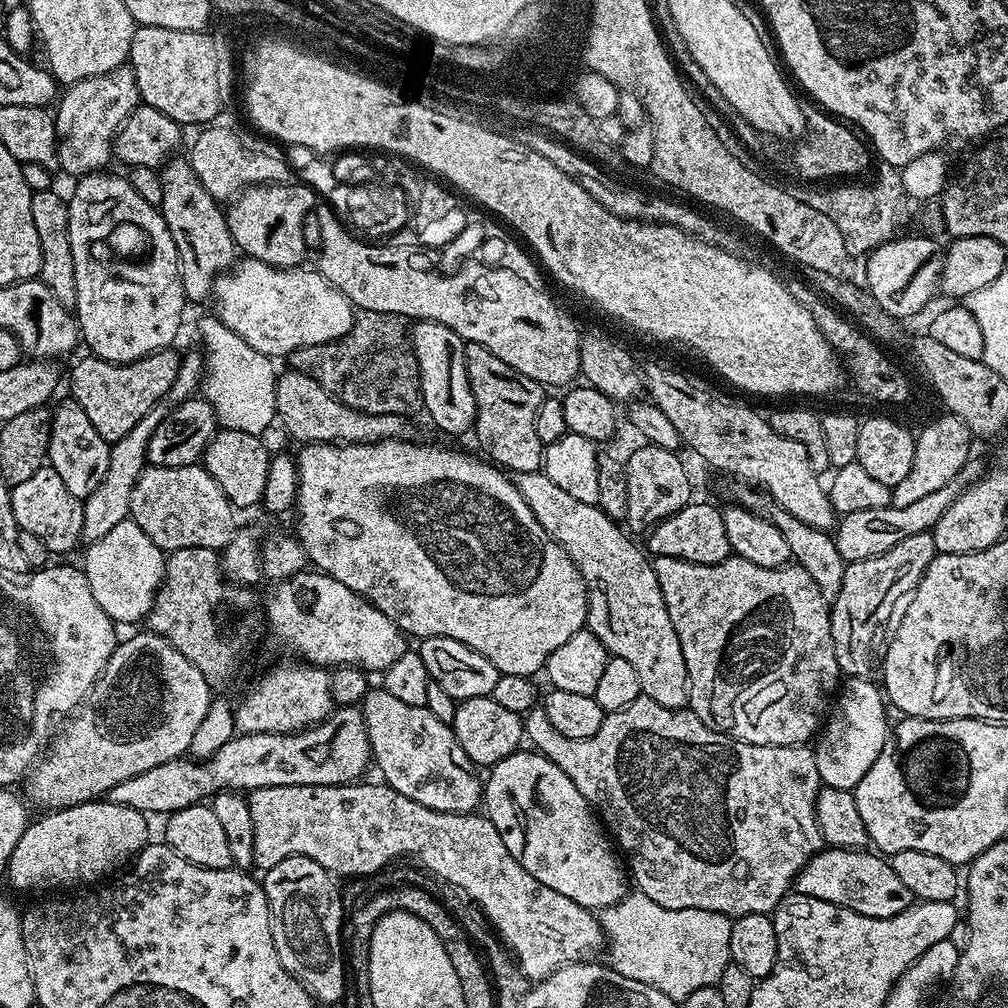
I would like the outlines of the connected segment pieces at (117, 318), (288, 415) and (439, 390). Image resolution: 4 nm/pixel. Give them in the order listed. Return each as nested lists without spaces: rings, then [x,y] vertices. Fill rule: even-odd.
[[[101,170],[98,172],[90,172],[87,176],[79,177],[75,181],[76,189],[73,190],[72,196],[69,195],[67,197],[68,225],[70,226],[70,254],[74,254],[74,278],[78,286],[74,315],[76,317],[79,335],[82,337],[83,343],[84,340],[88,343],[87,351],[91,355],[102,358],[106,362],[129,364],[138,358],[160,352],[163,348],[172,348],[175,345],[176,335],[180,332],[180,323],[184,320],[186,297],[180,271],[178,270],[178,250],[174,246],[174,238],[170,238],[170,230],[166,226],[166,222],[160,216],[159,208],[150,206],[150,202],[142,202],[142,198],[138,198],[137,192],[134,191],[134,186],[130,186],[130,182],[123,175],[111,176],[110,173],[111,171]]]
[[[291,370],[277,375],[276,414],[285,430],[304,444],[373,444],[379,440],[407,440],[413,435],[409,417],[359,412],[331,396],[314,378]]]
[[[433,320],[415,321],[410,328],[410,339],[416,368],[420,372],[423,411],[428,411],[429,418],[452,436],[471,433],[476,422],[476,403],[466,366],[466,341],[454,334],[450,326],[442,326]]]

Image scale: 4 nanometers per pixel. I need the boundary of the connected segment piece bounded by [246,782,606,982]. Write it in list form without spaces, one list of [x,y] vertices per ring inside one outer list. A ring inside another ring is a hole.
[[[383,782],[364,784],[335,784],[334,786],[266,786],[253,788],[246,799],[250,806],[250,818],[254,822],[254,858],[255,867],[267,870],[278,866],[291,856],[305,856],[318,866],[322,866],[333,877],[369,878],[380,872],[391,860],[399,856],[413,856],[424,871],[432,873],[445,885],[453,884],[461,888],[463,895],[481,908],[486,918],[492,923],[496,935],[500,937],[505,948],[518,961],[524,977],[529,982],[539,982],[554,974],[567,964],[583,964],[592,962],[601,955],[606,944],[604,931],[600,929],[600,921],[589,909],[578,906],[578,902],[570,902],[566,894],[558,894],[558,890],[550,890],[550,886],[542,886],[534,874],[530,874],[506,850],[506,842],[502,842],[502,834],[484,814],[450,814],[430,810],[410,798],[406,794],[398,794],[398,790],[388,787]]]

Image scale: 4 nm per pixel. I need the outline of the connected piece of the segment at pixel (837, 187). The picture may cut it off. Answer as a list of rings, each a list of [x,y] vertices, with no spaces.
[[[881,163],[879,167],[876,172],[877,184],[836,182],[831,186],[809,187],[812,189],[802,196],[806,206],[818,210],[818,214],[826,214],[826,218],[838,226],[842,242],[846,242],[846,250],[852,258],[867,257],[878,246],[895,240],[907,229],[904,227],[912,216],[913,205],[906,194],[906,186],[902,186],[901,169],[886,163]]]

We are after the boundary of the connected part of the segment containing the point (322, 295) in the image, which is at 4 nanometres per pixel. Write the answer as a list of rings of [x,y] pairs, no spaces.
[[[251,258],[241,259],[232,265],[230,271],[221,272],[216,277],[216,282],[212,287],[211,299],[216,300],[216,309],[214,315],[217,320],[221,320],[226,327],[234,330],[234,334],[238,334],[238,338],[242,338],[250,346],[254,346],[254,350],[258,350],[262,354],[273,358],[287,357],[288,353],[298,350],[302,346],[314,346],[315,344],[329,344],[332,340],[341,340],[347,332],[351,332],[354,327],[354,305],[346,298],[346,294],[342,294],[333,286],[327,278],[325,278],[319,270],[308,269],[308,266],[297,266],[294,268],[275,268],[261,260]]]

